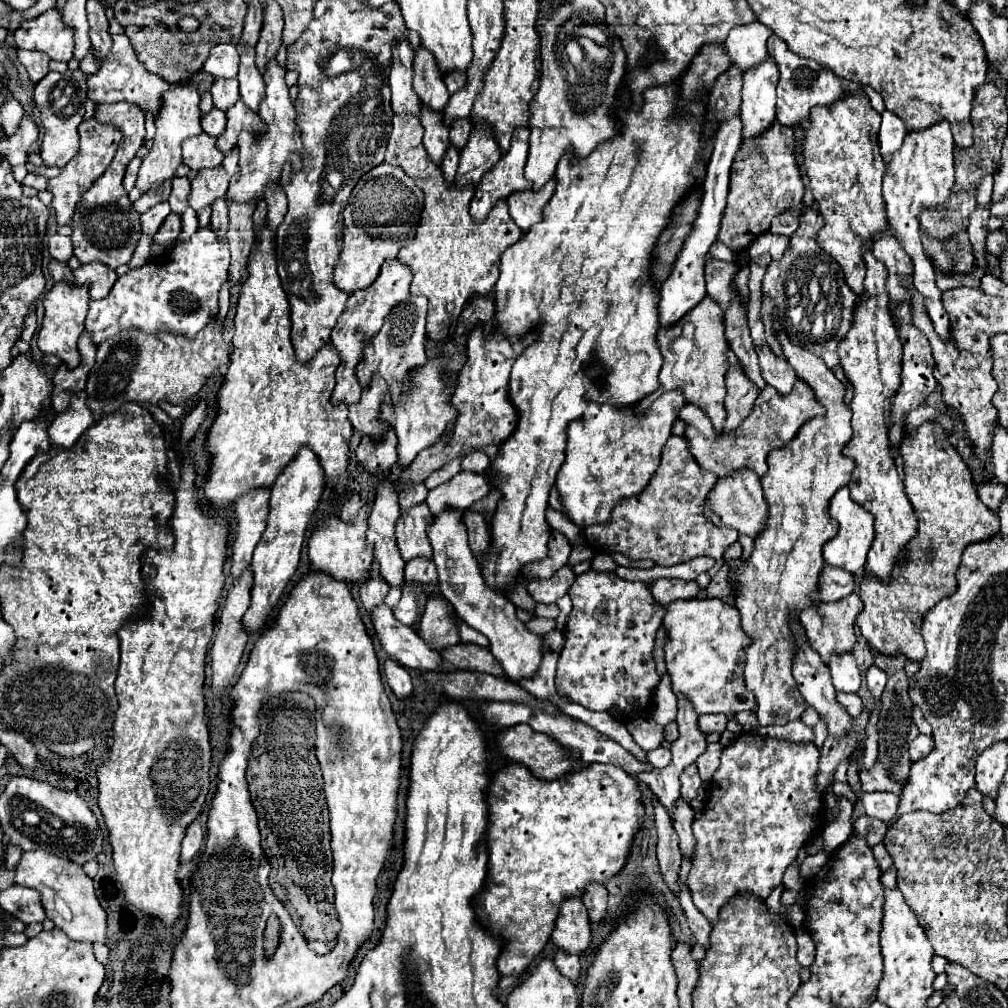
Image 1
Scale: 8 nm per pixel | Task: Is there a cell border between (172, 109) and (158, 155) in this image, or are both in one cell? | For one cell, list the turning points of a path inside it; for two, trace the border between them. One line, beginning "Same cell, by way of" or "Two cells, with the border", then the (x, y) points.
Same cell, by way of (160, 146)

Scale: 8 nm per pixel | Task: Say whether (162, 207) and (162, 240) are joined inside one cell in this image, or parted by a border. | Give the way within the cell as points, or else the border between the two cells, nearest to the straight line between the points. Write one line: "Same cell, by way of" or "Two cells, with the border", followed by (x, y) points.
Two cells, with the border (153, 237), (155, 237), (155, 234), (157, 234), (157, 232), (159, 231), (161, 224), (165, 221), (165, 218), (172, 211)

